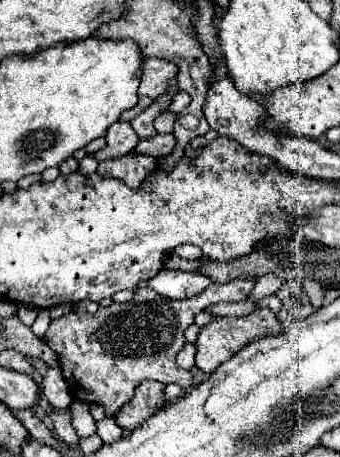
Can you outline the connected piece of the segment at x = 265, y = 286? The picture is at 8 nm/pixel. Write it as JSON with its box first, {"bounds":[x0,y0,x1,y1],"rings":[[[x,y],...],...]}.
{"bounds":[250,275,282,301],"rings":[[[264,275],[262,279],[256,281],[254,289],[250,291],[250,299],[252,301],[260,301],[262,297],[268,297],[268,295],[274,295],[282,285],[282,279],[274,277],[274,275]]]}

